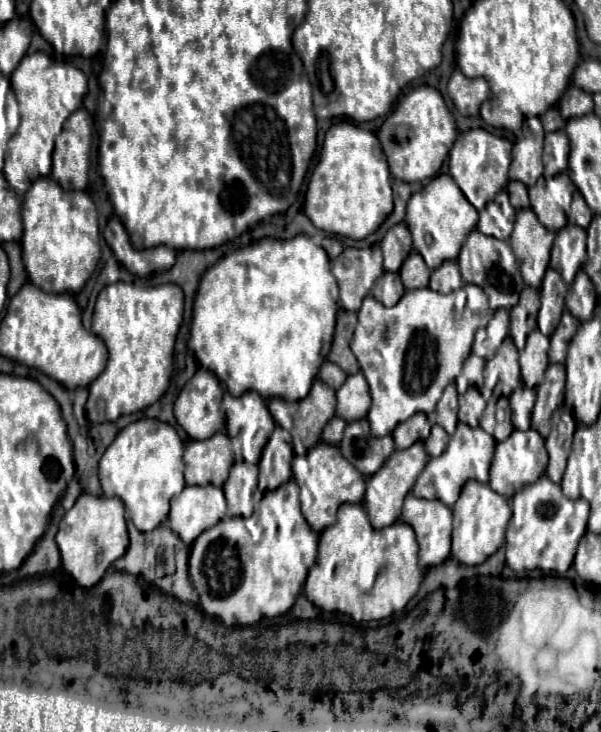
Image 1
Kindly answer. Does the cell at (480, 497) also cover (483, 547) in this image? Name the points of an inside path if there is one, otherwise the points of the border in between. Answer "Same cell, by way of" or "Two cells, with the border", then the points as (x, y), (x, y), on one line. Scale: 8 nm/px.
Same cell, by way of (481, 521)

